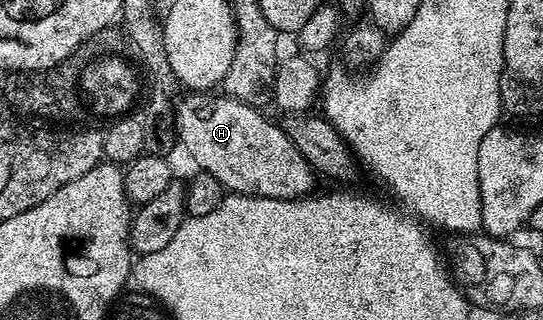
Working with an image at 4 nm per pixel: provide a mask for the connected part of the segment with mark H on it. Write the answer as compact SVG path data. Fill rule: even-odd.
M190 92L177 103L174 111L174 129L177 141L190 153L197 169L204 174L216 176L220 184L231 194L247 194L257 198L305 198L315 189L315 170L306 157L292 144L277 121L269 122L259 107L250 106L229 96L217 98L214 92Z

